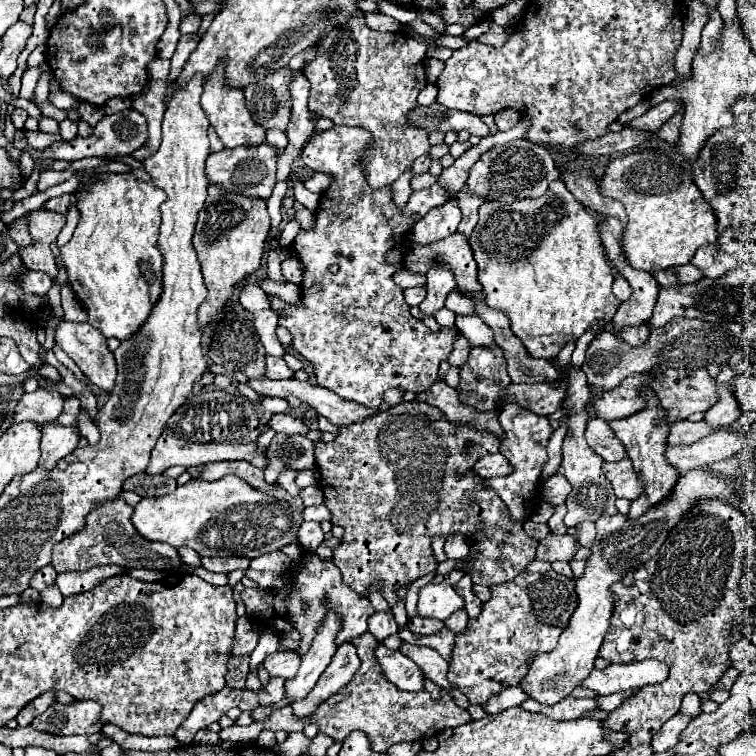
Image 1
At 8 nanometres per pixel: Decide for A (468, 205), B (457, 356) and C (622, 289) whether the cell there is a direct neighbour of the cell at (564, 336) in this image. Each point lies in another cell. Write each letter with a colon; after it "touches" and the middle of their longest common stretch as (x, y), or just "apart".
A: touches (477, 220)
B: apart
C: touches (614, 293)

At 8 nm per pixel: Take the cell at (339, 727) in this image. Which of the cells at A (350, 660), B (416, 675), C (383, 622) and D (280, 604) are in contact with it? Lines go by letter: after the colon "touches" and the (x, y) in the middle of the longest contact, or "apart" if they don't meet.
A: touches (333, 692)
B: touches (387, 678)
C: touches (373, 635)
D: touches (360, 635)

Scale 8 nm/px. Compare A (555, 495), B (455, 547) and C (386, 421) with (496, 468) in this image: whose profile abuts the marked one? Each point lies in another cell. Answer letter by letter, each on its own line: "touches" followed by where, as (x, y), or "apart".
A: apart
B: apart
C: touches (477, 460)

